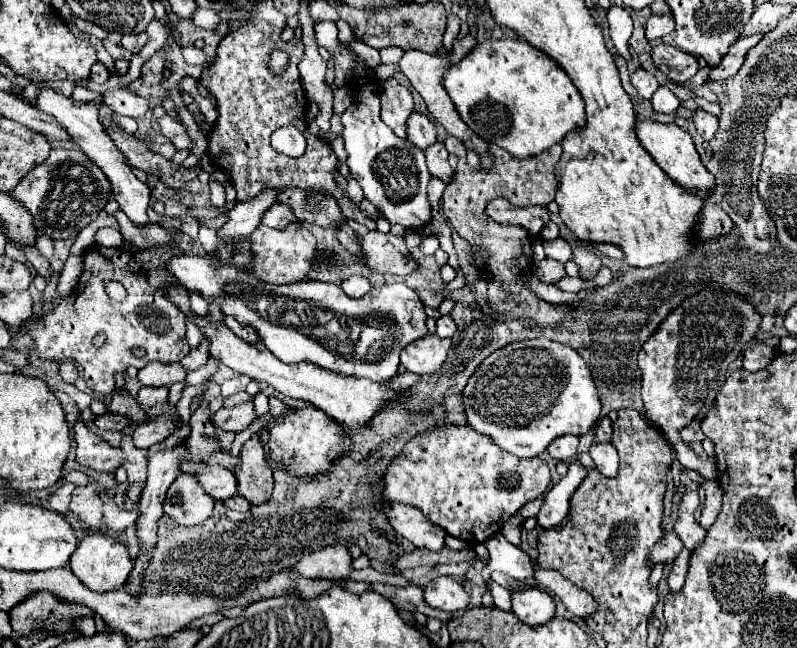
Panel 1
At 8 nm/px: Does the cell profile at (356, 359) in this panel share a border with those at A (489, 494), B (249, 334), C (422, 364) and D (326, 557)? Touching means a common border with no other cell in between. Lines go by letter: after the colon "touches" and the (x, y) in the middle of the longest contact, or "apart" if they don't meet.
A: apart
B: touches (244, 324)
C: touches (409, 344)
D: apart

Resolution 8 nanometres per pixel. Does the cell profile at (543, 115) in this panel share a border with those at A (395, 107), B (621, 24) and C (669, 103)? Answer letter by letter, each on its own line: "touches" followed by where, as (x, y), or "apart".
A: apart
B: apart
C: apart

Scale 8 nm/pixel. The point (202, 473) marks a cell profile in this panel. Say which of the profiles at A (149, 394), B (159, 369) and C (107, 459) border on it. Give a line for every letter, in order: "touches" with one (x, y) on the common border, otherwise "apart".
A: apart
B: apart
C: apart

